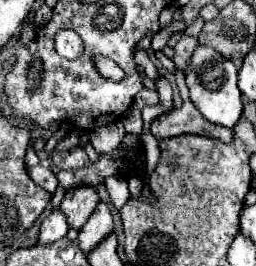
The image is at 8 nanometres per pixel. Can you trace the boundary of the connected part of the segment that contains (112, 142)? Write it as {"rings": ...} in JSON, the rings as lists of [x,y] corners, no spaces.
{"rings":[[[117,121],[89,132],[90,143],[98,155],[107,155],[114,151],[126,134],[123,123]]]}

